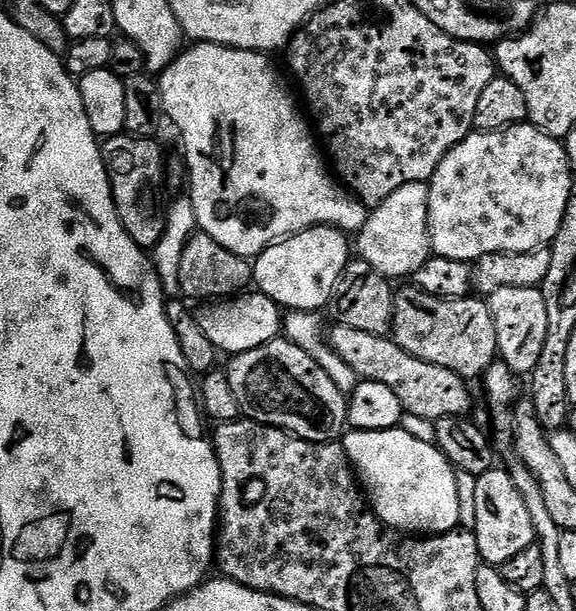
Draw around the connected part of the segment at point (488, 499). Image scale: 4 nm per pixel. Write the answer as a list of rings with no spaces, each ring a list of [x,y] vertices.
[[[496,468],[480,474],[475,483],[477,520],[473,533],[479,556],[486,565],[501,567],[505,560],[513,560],[513,556],[525,552],[525,548],[536,545],[533,519],[529,516],[529,508],[525,508],[525,500],[521,500],[521,492],[517,492],[517,484],[513,484],[506,469]]]

